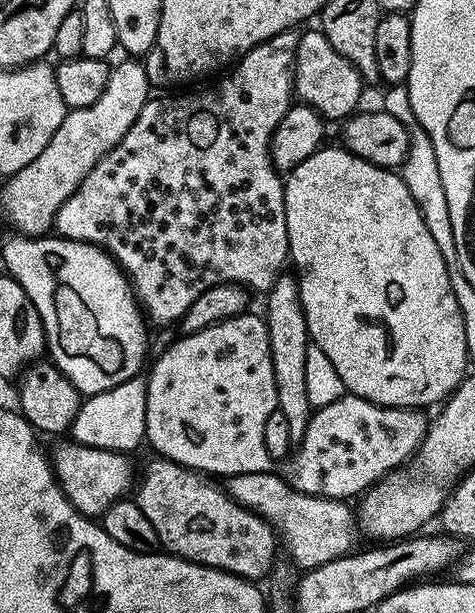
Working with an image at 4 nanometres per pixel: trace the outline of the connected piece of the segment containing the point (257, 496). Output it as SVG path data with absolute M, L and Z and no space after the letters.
M275 471L236 473L227 478L226 491L239 505L257 513L272 526L283 548L284 545L288 548L287 556L291 564L301 570L322 567L331 560L351 554L357 548L358 517L353 506L351 509L348 506L351 504L343 500L302 493L287 480L284 482Z

